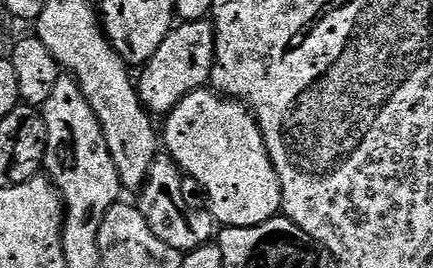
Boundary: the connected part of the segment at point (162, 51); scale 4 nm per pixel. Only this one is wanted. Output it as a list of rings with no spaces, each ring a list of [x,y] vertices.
[[[210,20],[185,21],[176,24],[165,35],[165,43],[157,47],[157,55],[142,66],[137,77],[139,97],[143,108],[152,114],[166,115],[193,91],[204,88],[211,80],[211,68],[215,62],[215,26]]]

